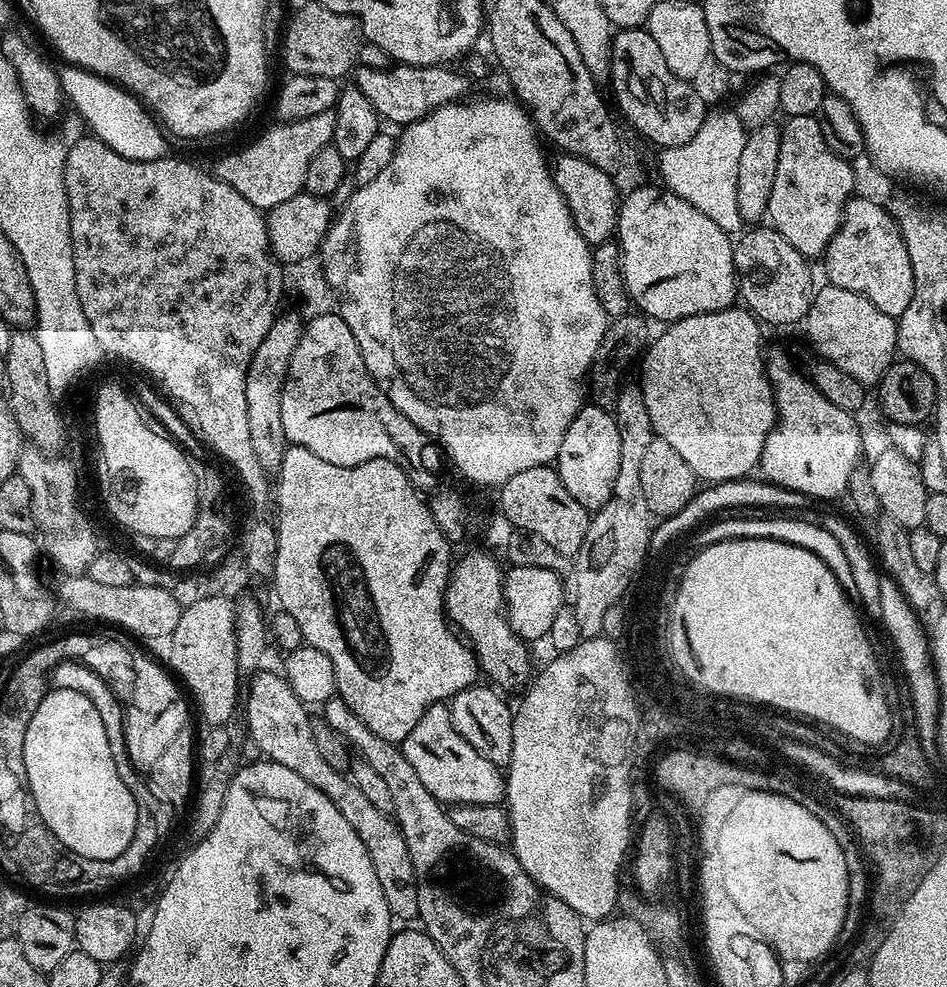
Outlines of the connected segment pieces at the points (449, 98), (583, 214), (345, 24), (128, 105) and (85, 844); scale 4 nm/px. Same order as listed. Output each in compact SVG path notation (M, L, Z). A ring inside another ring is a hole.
M397 63L386 68L357 67L354 72L356 87L370 98L370 106L380 115L381 121L399 126L407 126L418 122L435 108L444 104L454 104L461 99L460 96L467 90L469 81L455 67L443 64L418 66L417 64Z
M560 154L557 157L552 168L552 177L574 218L574 226L578 226L578 234L582 234L582 238L590 246L609 243L616 236L622 199L621 193L616 193L613 177L577 156Z
M319 2L304 4L292 16L292 21L287 21L286 31L282 36L284 44L284 60L288 63L288 72L298 76L325 76L331 80L341 78L357 67L360 46L362 43L362 28L356 17L323 8Z
M66 64L63 67L57 73L61 91L77 106L81 116L91 127L91 133L99 137L104 144L131 161L156 161L169 153L163 129L135 96L124 91L119 85L76 65Z
M58 687L47 692L42 702L38 702L38 710L34 710L30 726L26 726L24 757L26 778L30 782L38 814L67 848L91 860L114 859L123 854L134 838L138 810L134 795L118 778L117 767L114 766L106 740L106 726L102 726L102 718L98 718L98 710L94 710L94 702L90 702L86 694Z

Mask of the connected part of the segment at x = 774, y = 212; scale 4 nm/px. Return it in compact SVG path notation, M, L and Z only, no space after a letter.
M789 116L783 122L778 174L774 174L774 190L770 190L767 219L771 227L782 234L790 246L794 246L794 250L806 258L820 258L840 229L844 206L853 195L856 176L852 173L853 165L826 146L826 138L816 116Z

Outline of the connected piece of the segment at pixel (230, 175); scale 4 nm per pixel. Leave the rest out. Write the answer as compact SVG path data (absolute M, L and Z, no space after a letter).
M335 111L314 114L314 118L302 118L295 122L280 122L269 132L264 132L253 144L248 144L236 160L232 156L224 156L214 167L214 175L222 182L232 184L246 202L255 208L270 210L286 198L294 198L304 191L306 169L310 167L314 154L318 150L329 147L334 134Z

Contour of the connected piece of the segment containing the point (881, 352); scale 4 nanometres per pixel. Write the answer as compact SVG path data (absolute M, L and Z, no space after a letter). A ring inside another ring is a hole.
M825 283L823 287L815 289L810 310L802 321L802 329L804 328L805 334L808 335L809 342L816 347L821 361L833 364L838 370L845 371L865 386L879 385L884 372L898 356L897 321L890 314L882 314L874 306L874 302L870 302L862 294L854 294L854 290L842 290L842 286L829 283Z

